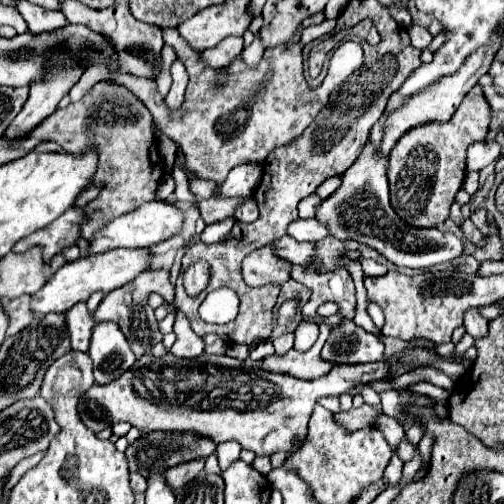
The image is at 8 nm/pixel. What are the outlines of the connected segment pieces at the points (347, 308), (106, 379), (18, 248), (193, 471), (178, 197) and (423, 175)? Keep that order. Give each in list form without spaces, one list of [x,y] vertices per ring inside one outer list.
[[[293,266],[291,276],[301,278],[303,286],[312,291],[312,296],[302,308],[304,316],[313,317],[322,303],[335,302],[343,316],[347,316],[349,320],[355,318],[355,286],[345,268],[319,274],[303,266]]]
[[[97,322],[91,336],[89,356],[93,360],[95,382],[109,384],[127,372],[137,360],[127,338],[115,322]]]
[[[69,208],[63,216],[59,216],[59,220],[51,222],[47,228],[33,232],[31,236],[19,240],[13,248],[15,254],[23,254],[33,246],[41,248],[43,254],[43,262],[49,264],[49,260],[61,252],[67,246],[73,246],[75,240],[79,238],[79,222],[85,218],[81,208]]]
[[[193,460],[193,462],[179,464],[179,466],[175,466],[175,468],[169,468],[169,470],[165,472],[167,486],[175,492],[177,488],[181,488],[181,486],[187,484],[189,480],[193,480],[201,470],[203,470],[203,460]]]
[[[178,161],[172,170],[172,177],[175,182],[174,198],[176,201],[191,201],[196,206],[196,196],[189,190],[189,183],[185,172]]]
[[[475,86],[447,124],[425,124],[413,128],[395,144],[387,166],[391,206],[407,224],[415,228],[431,228],[449,218],[449,206],[453,204],[453,196],[461,190],[465,178],[465,150],[471,142],[485,140],[489,120],[491,108],[481,92],[481,86]]]

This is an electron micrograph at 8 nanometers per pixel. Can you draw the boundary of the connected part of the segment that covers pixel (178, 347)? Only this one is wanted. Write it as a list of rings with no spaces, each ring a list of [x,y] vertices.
[[[180,311],[176,312],[173,332],[177,336],[177,340],[171,348],[174,356],[179,358],[197,358],[205,352],[205,342],[201,336],[197,336],[191,330],[190,323],[184,314]]]

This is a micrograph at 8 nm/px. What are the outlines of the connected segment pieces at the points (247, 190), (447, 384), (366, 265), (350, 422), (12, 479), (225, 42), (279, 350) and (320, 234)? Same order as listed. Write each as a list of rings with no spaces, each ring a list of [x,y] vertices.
[[[257,162],[237,166],[229,172],[227,180],[217,186],[217,198],[237,198],[237,196],[251,196],[259,186],[263,168]]]
[[[431,367],[417,368],[395,377],[389,382],[374,381],[371,386],[377,393],[381,393],[387,390],[406,388],[421,381],[432,383],[448,391],[453,391],[455,388],[455,383],[449,376]]]
[[[362,259],[363,261],[361,262],[361,266],[364,272],[365,276],[370,276],[370,277],[377,277],[377,276],[382,276],[387,273],[388,269],[372,260],[372,259]]]
[[[363,404],[361,408],[353,408],[347,414],[343,414],[343,412],[334,414],[334,421],[341,428],[347,428],[347,432],[371,426],[371,424],[375,424],[375,420],[377,420],[377,412],[369,404]]]
[[[46,451],[39,452],[33,456],[27,457],[23,459],[13,470],[11,471],[8,483],[5,485],[3,489],[3,494],[11,488],[11,486],[15,486],[20,478],[31,468],[36,466],[42,459],[43,456],[46,454]]]
[[[227,36],[223,38],[215,48],[211,50],[203,50],[203,60],[207,64],[211,64],[213,68],[223,68],[227,66],[235,54],[239,54],[243,50],[243,38],[241,36]]]
[[[291,332],[275,339],[272,343],[275,348],[276,354],[284,355],[286,352],[288,352],[293,347],[294,338],[295,334],[294,332]]]
[[[295,220],[289,224],[287,234],[291,238],[295,238],[297,242],[319,242],[325,236],[329,236],[329,228],[327,224],[319,224],[317,220]]]

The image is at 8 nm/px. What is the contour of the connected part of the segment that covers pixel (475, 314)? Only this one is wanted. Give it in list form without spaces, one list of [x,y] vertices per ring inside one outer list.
[[[469,308],[467,312],[465,312],[465,330],[467,330],[467,334],[471,334],[473,338],[481,338],[481,336],[487,336],[487,326],[489,326],[489,322],[479,314],[479,310],[477,308]]]

